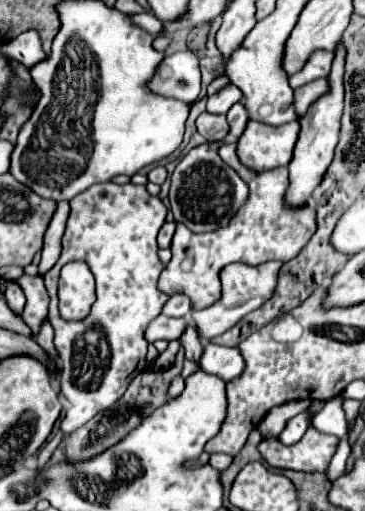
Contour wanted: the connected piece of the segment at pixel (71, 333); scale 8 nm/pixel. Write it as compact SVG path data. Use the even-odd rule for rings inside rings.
M106 183L106 185L94 185L94 189L86 189L86 193L80 193L70 201L70 215L66 221L66 231L62 237L62 255L56 261L56 265L44 275L44 283L50 295L50 309L48 309L48 319L54 327L54 345L58 351L58 359L62 363L62 389L60 393L68 399L70 407L60 423L60 429L64 435L74 433L80 429L84 423L88 423L96 413L108 409L114 405L124 391L128 389L130 381L146 369L146 349L148 341L144 337L144 331L148 325L154 321L154 317L160 315L162 305L168 301L164 293L156 289L156 281L164 265L158 259L158 245L156 245L156 235L160 227L164 225L168 215L166 205L162 199L152 197L146 187L142 185L116 185L116 183ZM70 261L84 261L88 263L90 271L96 277L96 303L92 305L90 315L84 321L64 321L58 315L58 279L60 279L60 269L70 263Z

